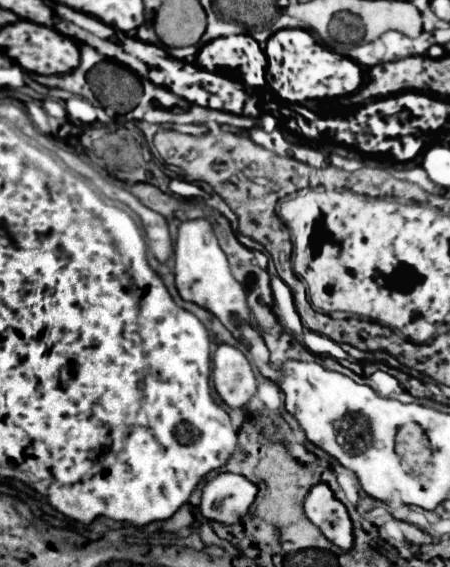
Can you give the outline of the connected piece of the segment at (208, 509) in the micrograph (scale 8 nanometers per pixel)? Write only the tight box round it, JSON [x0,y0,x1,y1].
[201,473,259,525]

